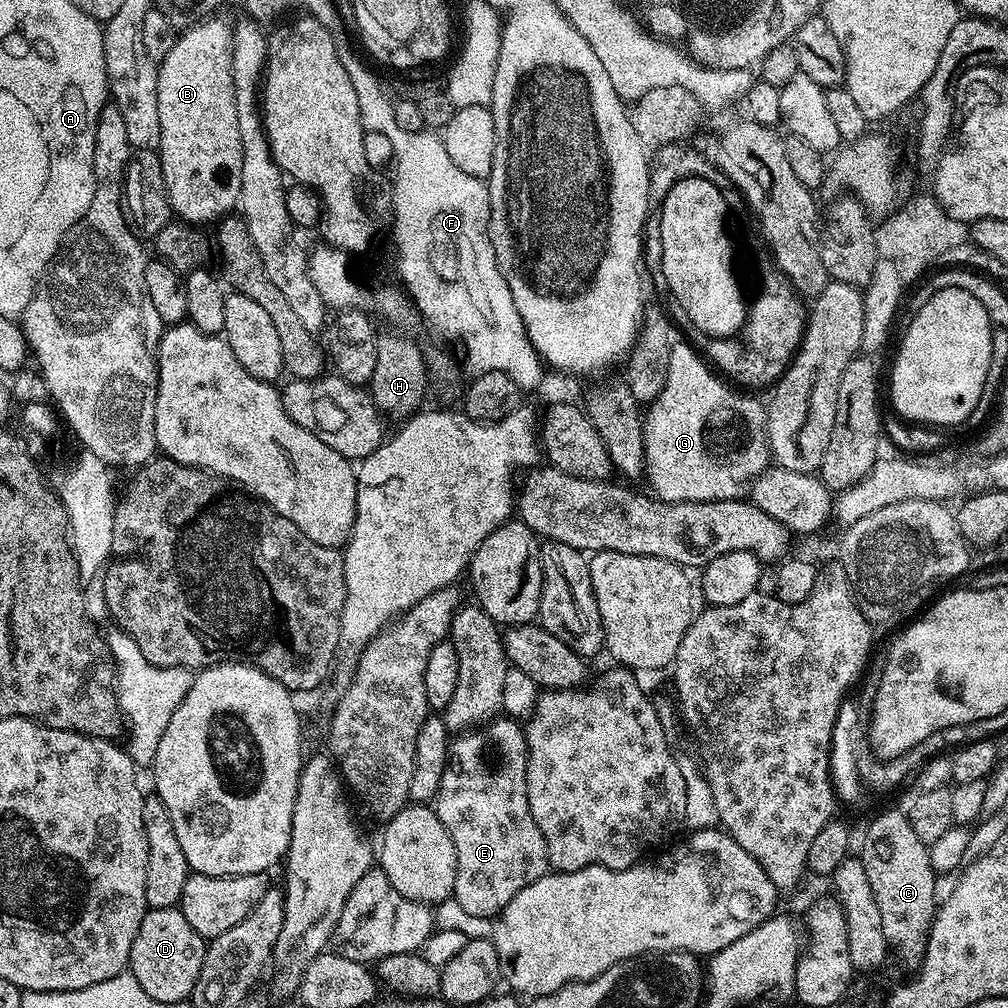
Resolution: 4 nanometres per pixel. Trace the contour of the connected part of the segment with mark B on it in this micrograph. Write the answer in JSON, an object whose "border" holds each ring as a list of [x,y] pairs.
{"border":[[[209,18],[181,31],[174,50],[158,64],[158,151],[162,174],[166,178],[173,213],[181,221],[193,225],[204,224],[207,220],[216,222],[229,215],[237,207],[242,182],[242,138],[238,134],[236,87],[232,81],[232,33],[229,25],[216,19]]]}

